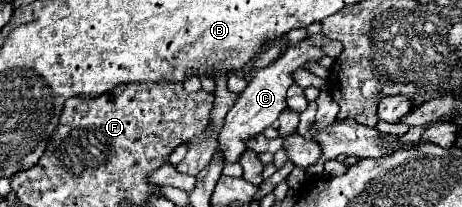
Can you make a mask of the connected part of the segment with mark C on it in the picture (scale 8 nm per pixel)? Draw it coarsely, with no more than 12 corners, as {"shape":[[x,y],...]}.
{"shape":[[292,44],[256,72],[218,134],[224,164],[286,110],[292,72],[324,52]]}

